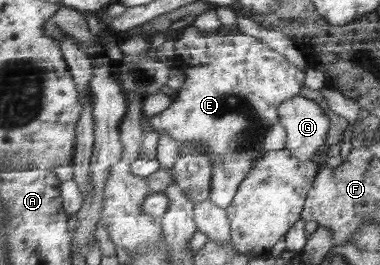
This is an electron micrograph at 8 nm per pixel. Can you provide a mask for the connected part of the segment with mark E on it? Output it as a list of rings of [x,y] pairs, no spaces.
[[[193,25],[186,27],[179,38],[174,40],[174,64],[184,71],[187,80],[178,91],[179,99],[161,114],[150,117],[149,125],[155,132],[164,131],[170,137],[174,137],[181,148],[188,143],[202,145],[204,153],[210,155],[214,163],[209,199],[218,207],[228,209],[242,181],[248,177],[254,161],[262,153],[287,149],[287,131],[285,125],[282,125],[278,107],[300,96],[302,87],[305,87],[306,71],[294,66],[284,54],[276,52],[260,38],[246,34],[220,35],[222,31],[201,33]]]

